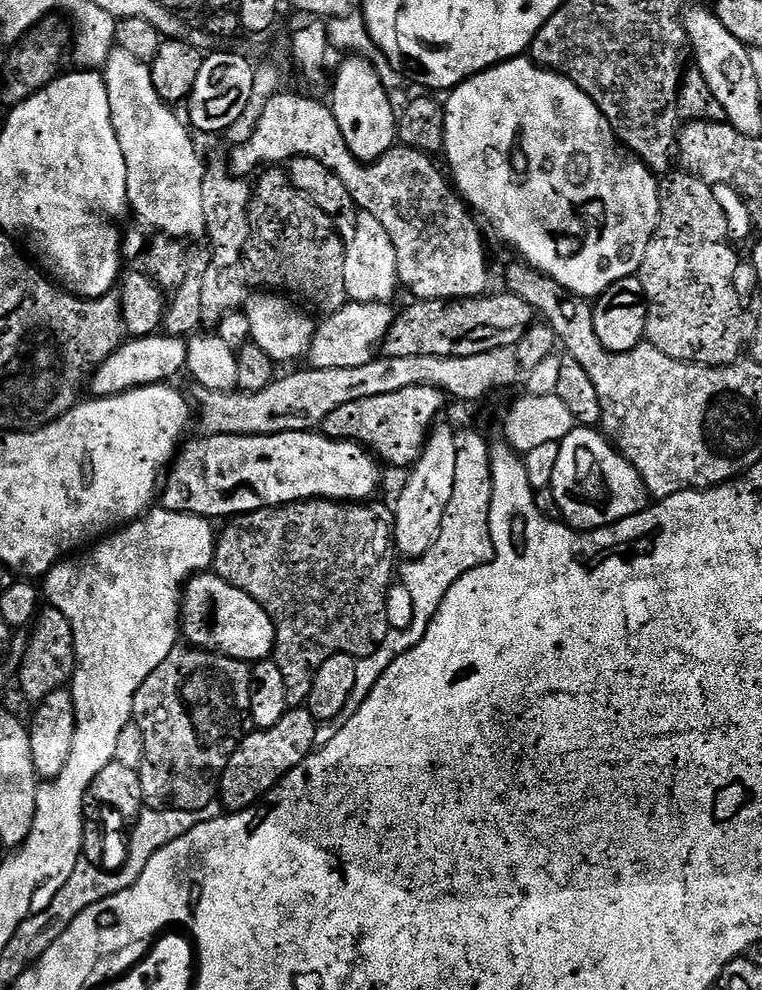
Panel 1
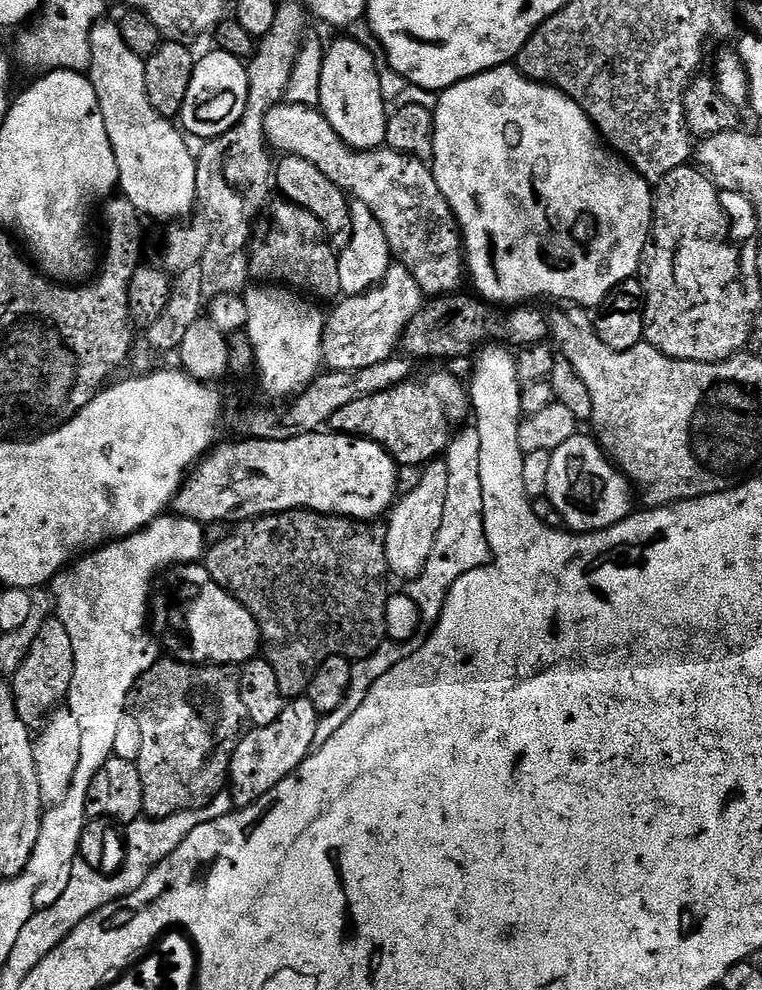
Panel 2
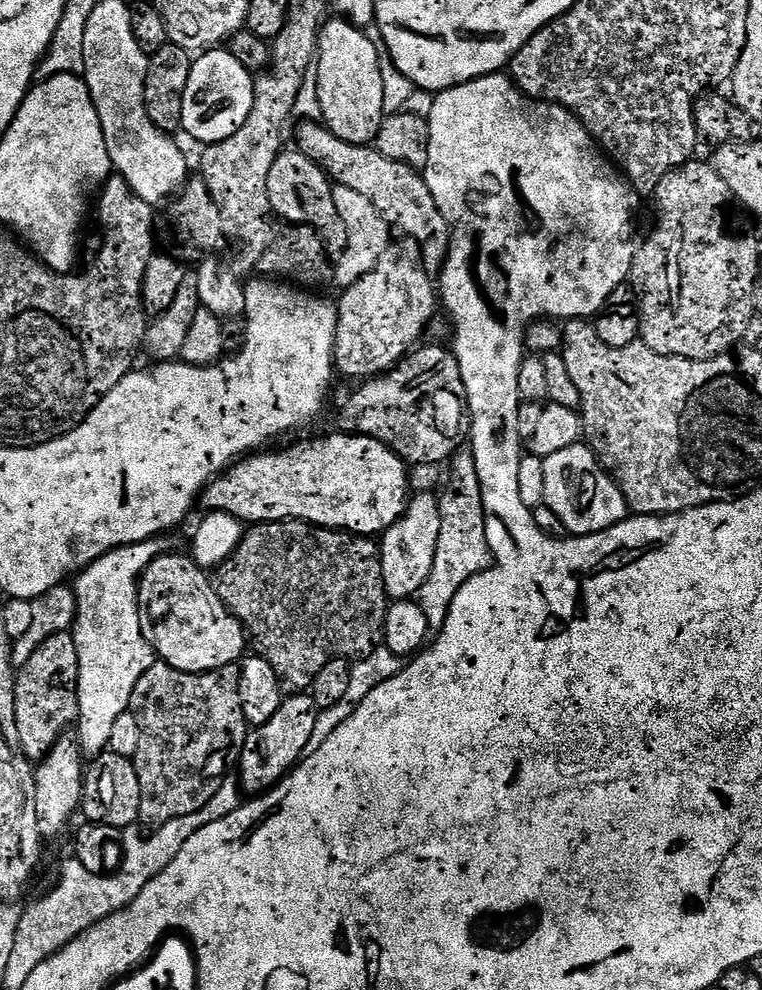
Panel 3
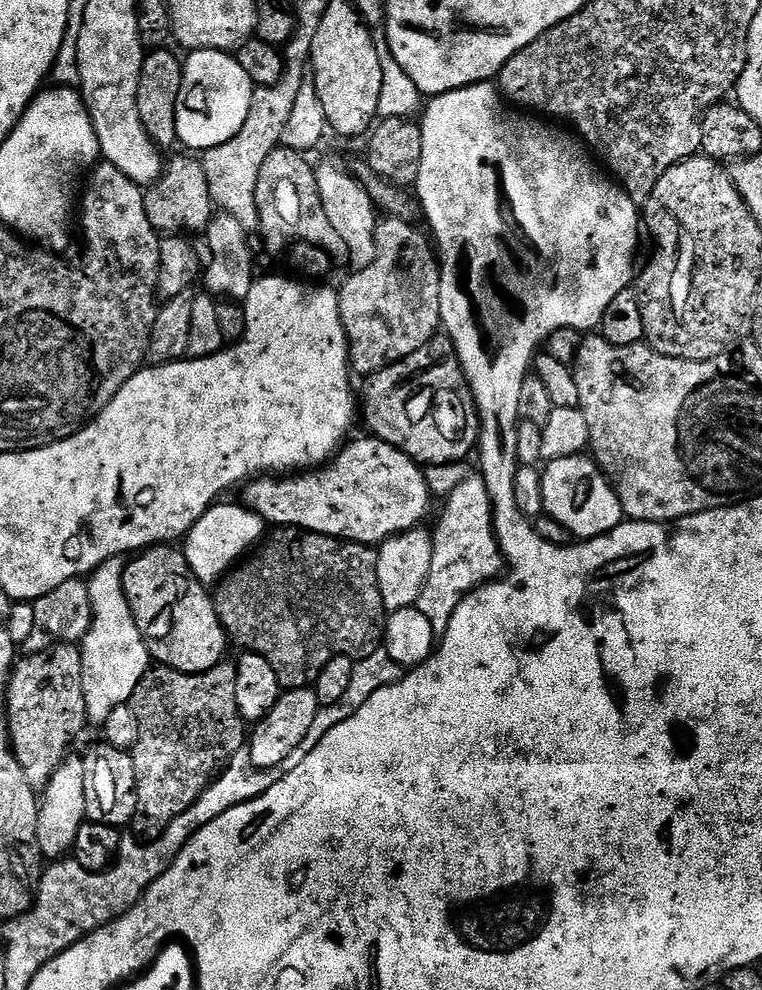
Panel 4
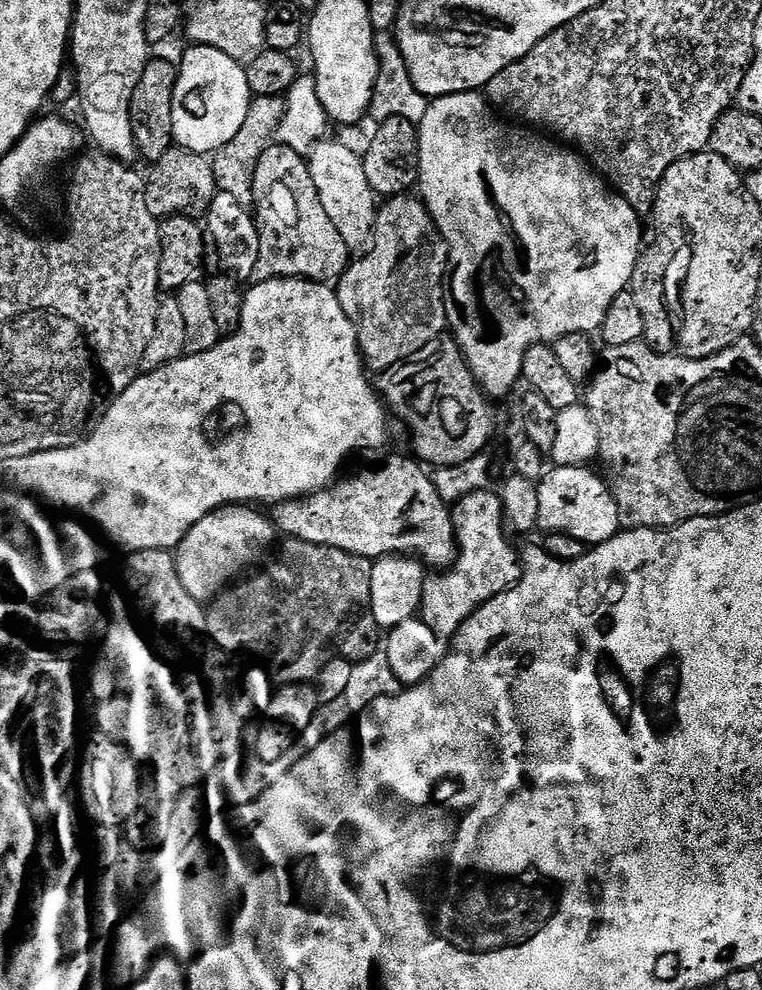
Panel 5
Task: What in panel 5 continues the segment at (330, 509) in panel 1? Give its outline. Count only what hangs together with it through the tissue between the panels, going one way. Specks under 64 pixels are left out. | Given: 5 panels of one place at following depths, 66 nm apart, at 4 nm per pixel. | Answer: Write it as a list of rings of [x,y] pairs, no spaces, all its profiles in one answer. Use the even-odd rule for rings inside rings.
[[[295,538],[285,541],[284,545],[279,545],[280,553],[269,568],[262,569],[257,576],[244,578],[249,580],[233,583],[207,605],[206,634],[217,644],[213,645],[224,654],[249,652],[252,658],[259,658],[272,673],[273,681],[280,686],[315,681],[323,667],[339,656],[355,662],[381,651],[382,629],[378,622],[374,622],[370,598],[373,561],[334,546],[320,546]]]

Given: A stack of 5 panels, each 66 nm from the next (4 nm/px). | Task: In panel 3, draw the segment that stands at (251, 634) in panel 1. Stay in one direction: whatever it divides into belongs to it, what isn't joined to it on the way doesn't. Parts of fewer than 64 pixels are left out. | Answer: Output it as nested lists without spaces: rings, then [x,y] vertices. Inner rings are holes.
[[[165,554],[159,556],[154,562],[150,562],[150,566],[146,566],[146,570],[140,575],[138,599],[140,602],[140,625],[146,642],[152,647],[153,653],[174,670],[213,672],[228,664],[236,664],[245,655],[246,633],[243,624],[224,605],[224,599],[217,594],[216,585],[210,579],[209,573],[201,568],[191,555],[171,556],[171,554]]]

